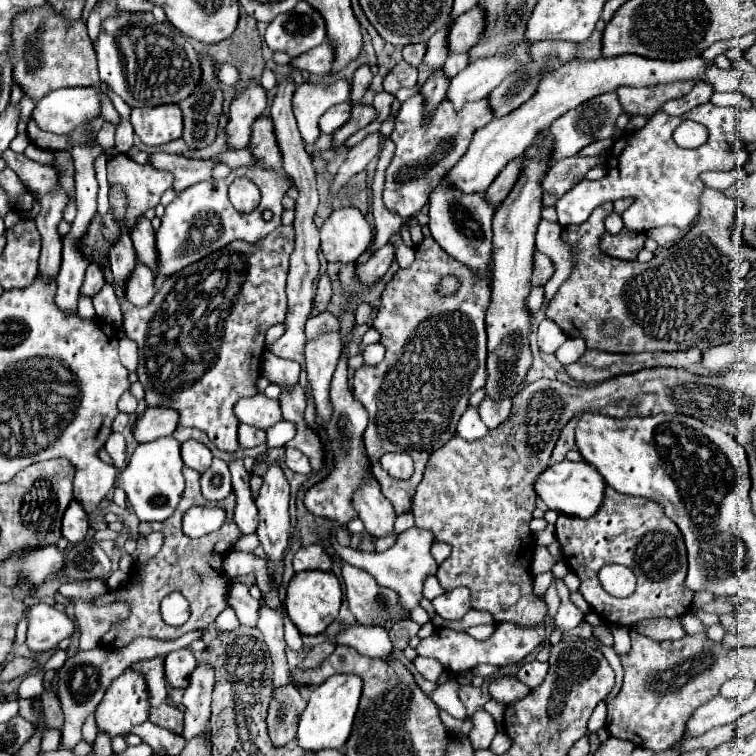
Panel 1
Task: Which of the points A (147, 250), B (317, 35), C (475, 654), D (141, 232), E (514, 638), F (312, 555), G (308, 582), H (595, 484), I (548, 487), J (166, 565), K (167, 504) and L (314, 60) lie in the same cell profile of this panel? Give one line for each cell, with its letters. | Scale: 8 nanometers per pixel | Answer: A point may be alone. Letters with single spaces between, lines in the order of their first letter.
A D
B
C E
F
G
H I
J
K
L

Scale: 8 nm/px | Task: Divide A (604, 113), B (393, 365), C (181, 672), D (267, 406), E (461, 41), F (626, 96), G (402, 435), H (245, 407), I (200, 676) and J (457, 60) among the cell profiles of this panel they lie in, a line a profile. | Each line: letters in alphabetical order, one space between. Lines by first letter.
A
B G
C
D H
E
F
I
J

